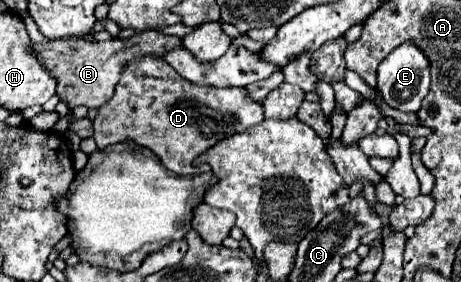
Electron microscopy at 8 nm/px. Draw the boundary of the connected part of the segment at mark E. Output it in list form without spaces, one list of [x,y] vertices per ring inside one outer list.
[[[402,43],[400,47],[396,47],[378,67],[378,85],[376,85],[382,95],[384,101],[400,111],[412,111],[416,113],[422,105],[422,99],[428,95],[428,87],[430,87],[430,63],[428,57],[420,51],[420,47],[416,47],[416,43]]]

